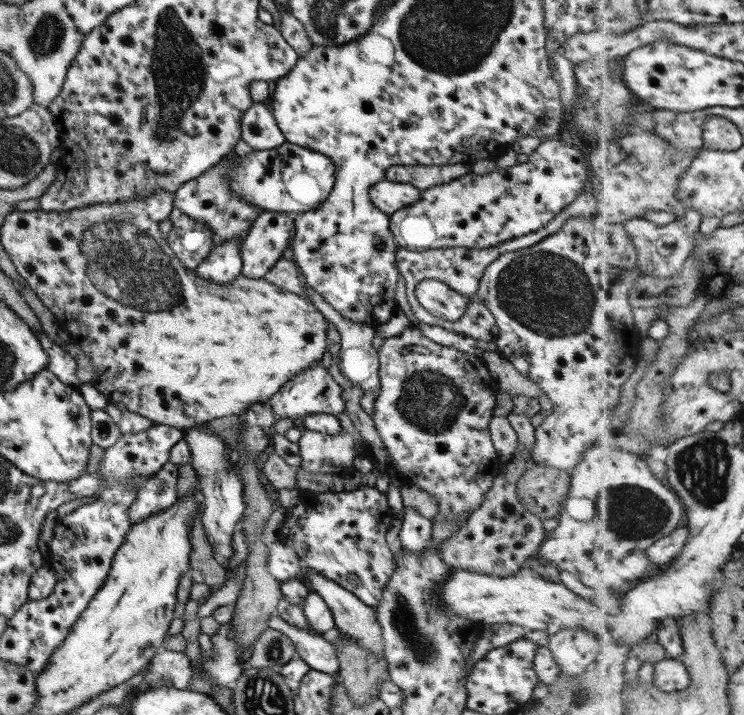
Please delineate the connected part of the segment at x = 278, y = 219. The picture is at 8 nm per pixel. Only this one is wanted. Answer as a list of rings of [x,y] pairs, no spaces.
[[[262,211],[238,246],[241,276],[259,279],[280,259],[293,220],[283,212]]]

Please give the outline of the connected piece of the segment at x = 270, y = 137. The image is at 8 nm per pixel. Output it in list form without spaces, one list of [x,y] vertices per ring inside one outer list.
[[[252,103],[240,116],[240,139],[257,151],[277,148],[286,141],[272,112],[261,103]]]

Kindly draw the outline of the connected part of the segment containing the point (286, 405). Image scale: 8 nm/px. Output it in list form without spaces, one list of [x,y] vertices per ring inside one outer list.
[[[320,362],[312,364],[307,370],[297,372],[297,376],[292,376],[277,392],[266,401],[269,405],[275,421],[283,420],[287,417],[290,421],[299,420],[311,414],[336,414],[344,413],[343,402],[339,397],[341,387],[331,378],[328,371],[323,369]]]

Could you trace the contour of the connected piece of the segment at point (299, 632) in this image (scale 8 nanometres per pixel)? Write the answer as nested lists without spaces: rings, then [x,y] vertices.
[[[271,614],[268,628],[282,632],[292,642],[296,657],[310,669],[325,672],[333,678],[338,676],[338,658],[332,643],[319,634],[309,634],[307,629],[297,628],[281,620],[277,614]]]

